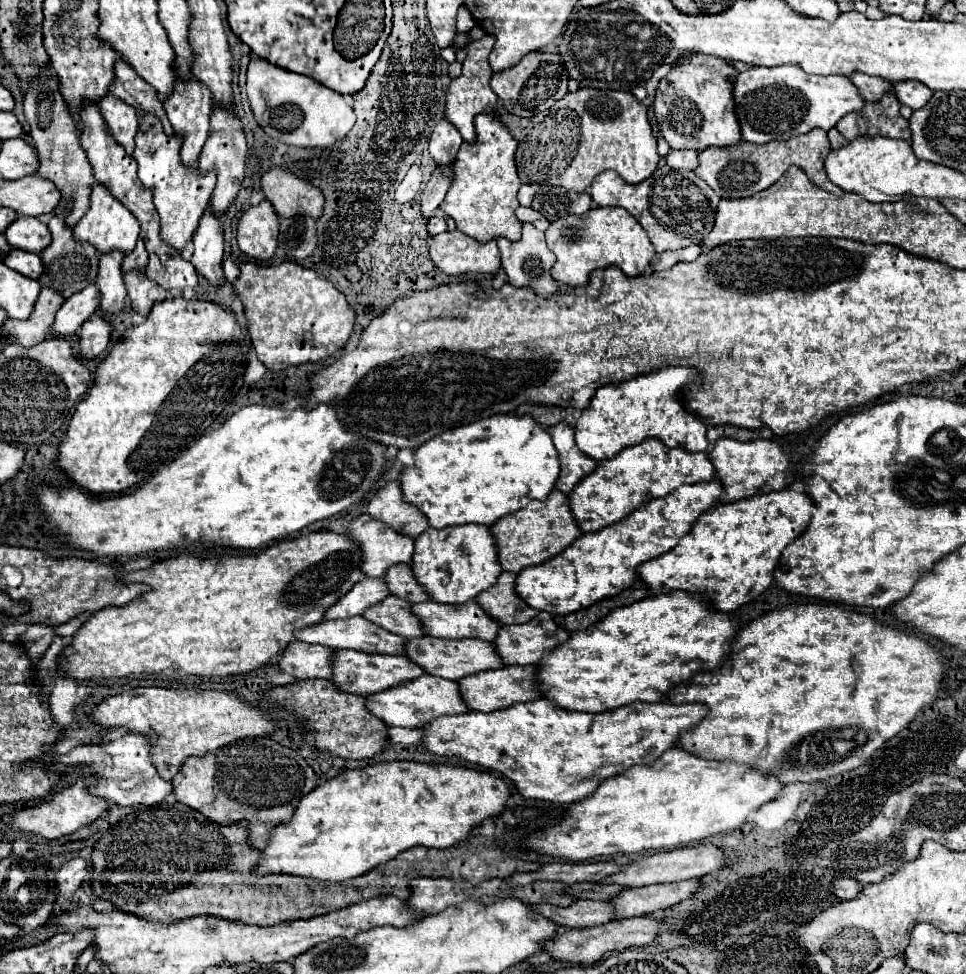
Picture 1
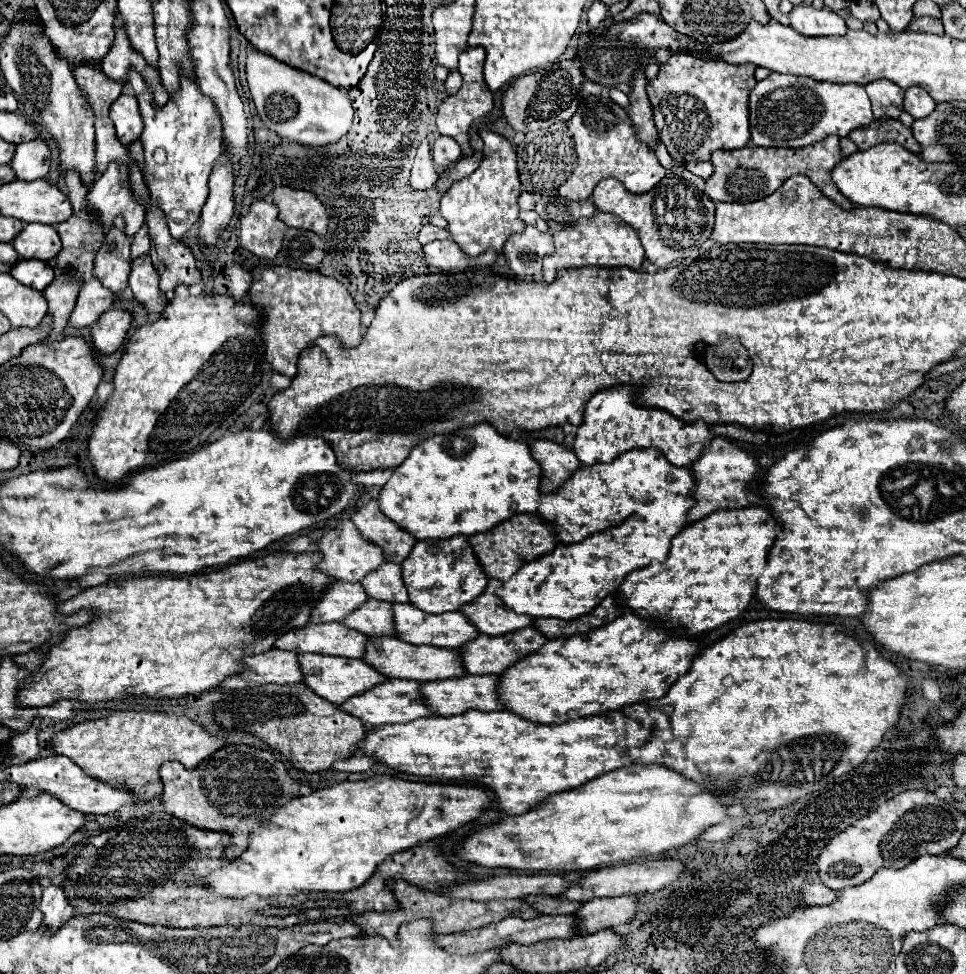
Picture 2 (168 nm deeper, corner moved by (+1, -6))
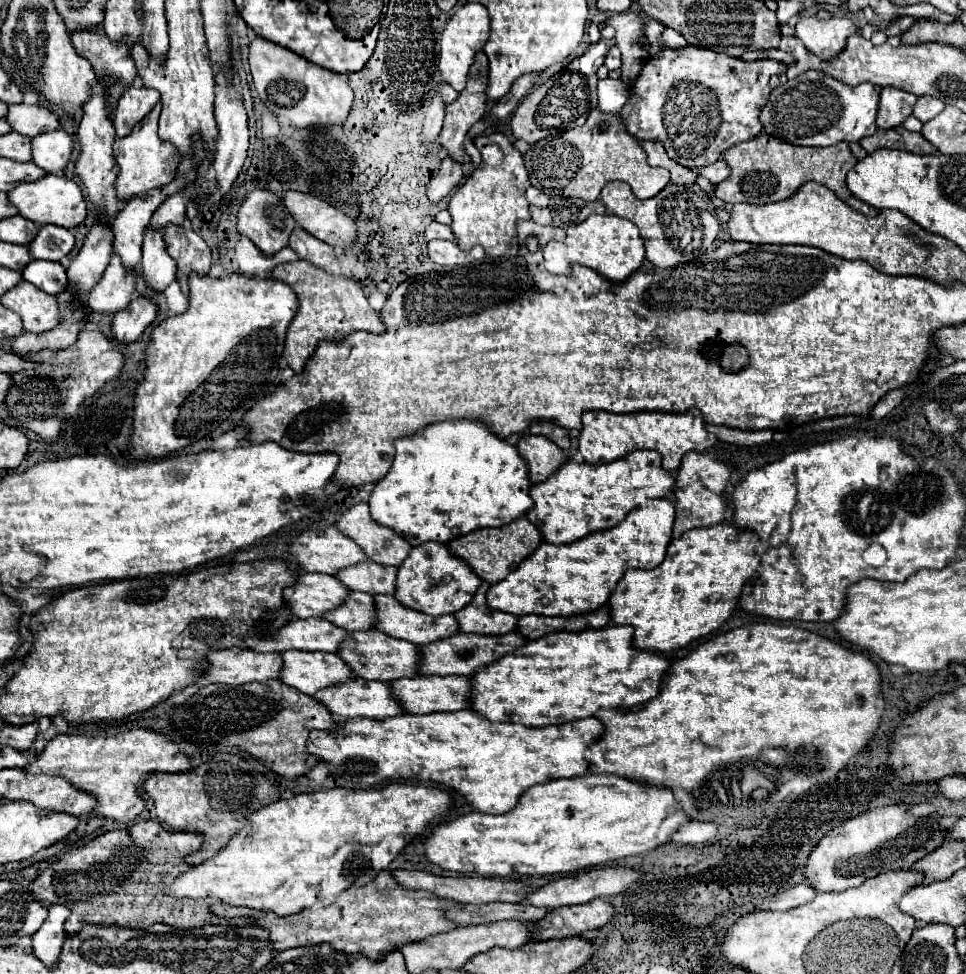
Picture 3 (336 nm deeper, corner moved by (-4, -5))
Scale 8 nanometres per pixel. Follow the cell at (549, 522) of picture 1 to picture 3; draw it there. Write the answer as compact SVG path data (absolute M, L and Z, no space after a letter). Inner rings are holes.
M520 516L514 522L500 526L500 528L480 528L480 530L466 534L466 536L458 536L452 542L448 542L446 548L454 556L462 558L480 580L484 580L488 584L496 584L496 582L504 580L510 570L518 568L518 564L526 556L530 556L540 544L542 544L540 530L534 524L530 524L526 516Z

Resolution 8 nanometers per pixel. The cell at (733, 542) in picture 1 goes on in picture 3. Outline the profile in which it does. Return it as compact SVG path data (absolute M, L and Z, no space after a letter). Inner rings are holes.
M716 524L710 528L696 528L680 538L674 538L666 550L666 558L654 570L628 570L618 582L614 594L610 594L610 618L616 626L634 628L634 646L646 652L670 652L684 648L692 640L714 632L724 624L736 608L740 590L748 578L752 578L760 566L756 556L758 536L754 532L740 532L730 524Z

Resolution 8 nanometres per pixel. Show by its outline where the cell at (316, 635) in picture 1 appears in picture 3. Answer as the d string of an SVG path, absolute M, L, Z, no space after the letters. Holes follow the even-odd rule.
M292 618L272 638L244 638L246 648L254 652L284 652L284 650L320 650L334 652L346 638L346 630L330 624L326 618Z

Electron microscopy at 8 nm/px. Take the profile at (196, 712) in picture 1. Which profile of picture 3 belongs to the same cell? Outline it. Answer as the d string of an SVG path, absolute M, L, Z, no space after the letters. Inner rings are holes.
M134 728L130 732L122 732L116 736L84 736L84 734L58 734L52 738L42 754L38 758L24 766L24 770L32 774L50 774L50 776L60 776L66 778L74 788L80 788L88 794L92 794L98 802L94 810L88 814L92 818L112 818L118 822L132 822L142 810L144 810L144 800L140 798L140 786L152 772L186 772L190 768L190 760L178 752L178 746L170 742L166 736L144 730L144 728Z

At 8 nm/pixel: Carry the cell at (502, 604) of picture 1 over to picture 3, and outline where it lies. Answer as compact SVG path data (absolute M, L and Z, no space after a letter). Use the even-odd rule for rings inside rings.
M482 582L476 590L472 602L454 612L454 618L458 620L460 632L474 632L474 634L488 634L488 636L500 636L516 630L516 616L490 610L486 606L486 590L490 584Z

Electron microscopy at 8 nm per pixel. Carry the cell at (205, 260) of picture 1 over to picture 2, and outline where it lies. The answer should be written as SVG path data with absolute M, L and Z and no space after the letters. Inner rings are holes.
M223 153L209 177L209 197L199 219L199 239L207 247L217 243L233 215L233 181L233 167L227 153Z

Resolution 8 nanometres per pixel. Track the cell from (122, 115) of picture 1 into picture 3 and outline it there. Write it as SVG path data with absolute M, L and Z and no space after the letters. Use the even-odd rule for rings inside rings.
M130 86L124 90L114 112L116 136L128 136L132 128L156 106L158 100L158 90L150 90L146 86Z

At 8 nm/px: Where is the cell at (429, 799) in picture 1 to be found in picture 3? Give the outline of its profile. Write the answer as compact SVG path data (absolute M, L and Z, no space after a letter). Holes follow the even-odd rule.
M394 782L388 784L384 788L376 788L376 790L346 790L346 788L332 788L332 790L322 790L322 792L312 792L312 794L296 794L288 800L278 800L262 810L256 810L252 816L246 818L244 828L234 834L234 838L230 838L228 846L224 850L220 850L218 854L214 854L214 858L210 858L208 862L202 862L190 870L186 870L184 874L180 874L172 888L170 888L170 896L176 898L220 898L220 902L230 904L230 906L246 906L252 910L262 910L262 912L274 912L278 918L286 918L290 914L298 914L304 908L310 908L316 900L320 902L334 902L346 888L350 888L358 878L368 876L374 878L374 874L378 874L378 870L386 870L388 864L398 856L398 852L418 834L422 834L422 830L430 824L430 820L438 820L452 804L452 798L448 792L442 792L434 786L426 786L426 784L402 784L402 782Z

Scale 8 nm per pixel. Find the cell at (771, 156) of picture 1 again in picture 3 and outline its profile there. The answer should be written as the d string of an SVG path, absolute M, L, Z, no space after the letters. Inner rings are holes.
M760 132L756 138L734 144L732 148L728 148L722 158L726 160L726 164L730 166L732 174L718 184L716 188L716 196L722 198L728 204L770 204L770 202L780 202L790 198L794 192L798 192L800 186L804 186L806 182L814 180L818 184L828 186L840 200L844 200L848 206L852 206L854 210L866 214L866 216L874 216L880 210L858 200L848 188L846 188L846 174L848 170L858 162L848 144L846 142L838 142L830 148L804 148L804 146L794 146L794 144L786 144L780 142L778 138L768 136L766 132Z

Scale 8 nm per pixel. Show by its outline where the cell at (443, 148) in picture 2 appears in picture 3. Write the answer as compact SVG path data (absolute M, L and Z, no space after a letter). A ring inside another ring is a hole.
M448 156L442 160L442 166L440 166L438 174L426 186L426 196L428 196L430 202L440 202L442 198L446 198L460 184L458 182L458 166L460 164L450 160Z

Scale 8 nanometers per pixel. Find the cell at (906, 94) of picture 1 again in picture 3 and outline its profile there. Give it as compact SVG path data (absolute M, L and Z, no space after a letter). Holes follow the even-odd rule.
M920 96L916 106L914 106L914 116L920 122L928 122L934 116L938 116L942 110L944 110L944 102L942 100L936 100L932 96Z

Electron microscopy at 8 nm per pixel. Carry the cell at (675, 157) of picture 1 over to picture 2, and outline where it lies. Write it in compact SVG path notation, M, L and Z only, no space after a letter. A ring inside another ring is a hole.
M687 163L685 169L695 173L695 175L699 175L699 177L703 177L703 179L709 179L711 173L713 173L713 165L711 163Z

